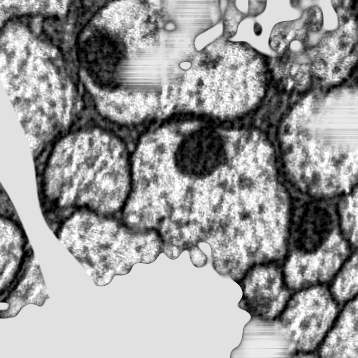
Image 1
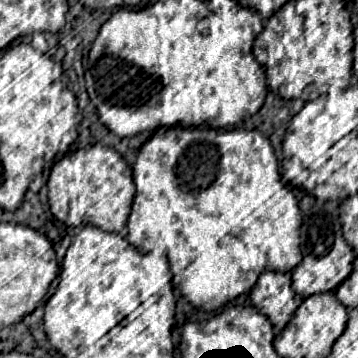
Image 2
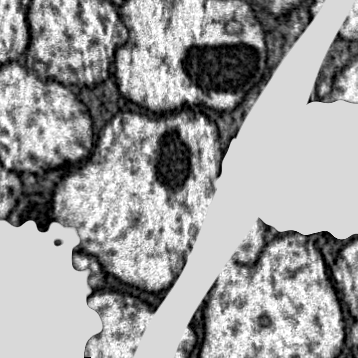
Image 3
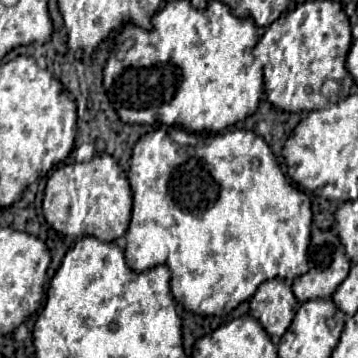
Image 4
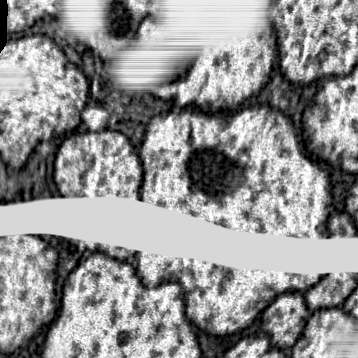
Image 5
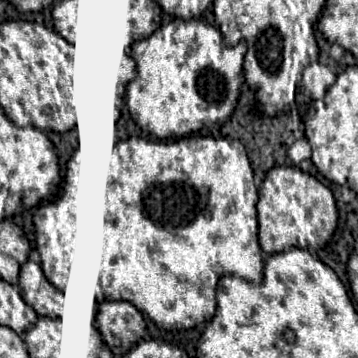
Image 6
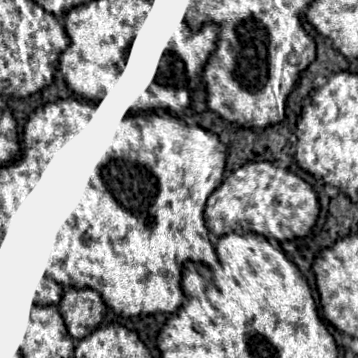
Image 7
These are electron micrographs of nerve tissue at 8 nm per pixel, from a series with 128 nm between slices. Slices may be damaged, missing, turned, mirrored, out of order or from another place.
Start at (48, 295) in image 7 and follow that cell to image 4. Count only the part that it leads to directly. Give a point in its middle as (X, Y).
(328, 265)

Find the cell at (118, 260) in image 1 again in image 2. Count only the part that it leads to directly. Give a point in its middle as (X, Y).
(111, 316)

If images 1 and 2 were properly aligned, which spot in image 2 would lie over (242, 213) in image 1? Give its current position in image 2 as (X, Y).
(250, 218)

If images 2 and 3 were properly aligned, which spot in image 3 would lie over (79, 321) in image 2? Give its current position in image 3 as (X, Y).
(303, 322)

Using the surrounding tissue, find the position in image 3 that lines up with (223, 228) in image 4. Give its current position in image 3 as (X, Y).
(145, 212)

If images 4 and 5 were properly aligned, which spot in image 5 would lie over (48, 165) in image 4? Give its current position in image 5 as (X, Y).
(62, 123)

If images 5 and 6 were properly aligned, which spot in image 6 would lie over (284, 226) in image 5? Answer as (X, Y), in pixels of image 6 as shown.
(114, 261)

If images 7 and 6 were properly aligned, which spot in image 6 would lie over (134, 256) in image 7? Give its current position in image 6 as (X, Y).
(166, 271)

